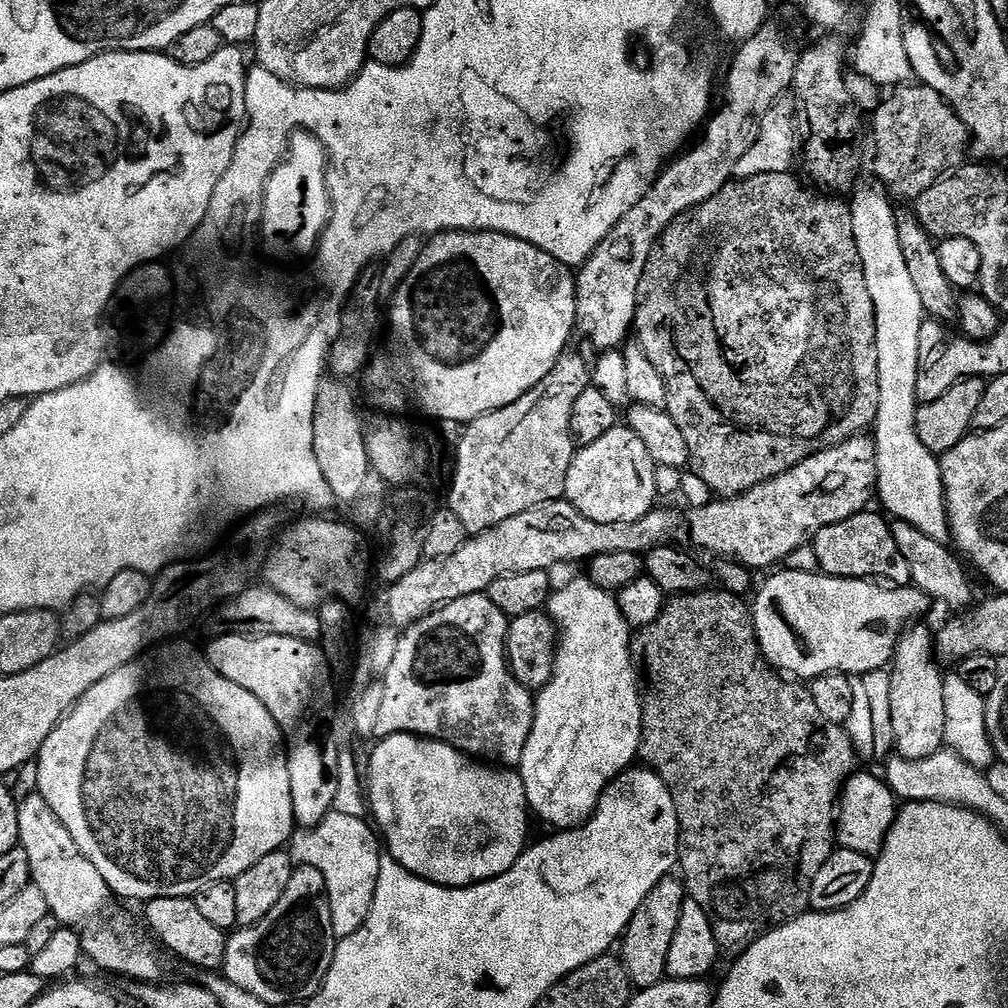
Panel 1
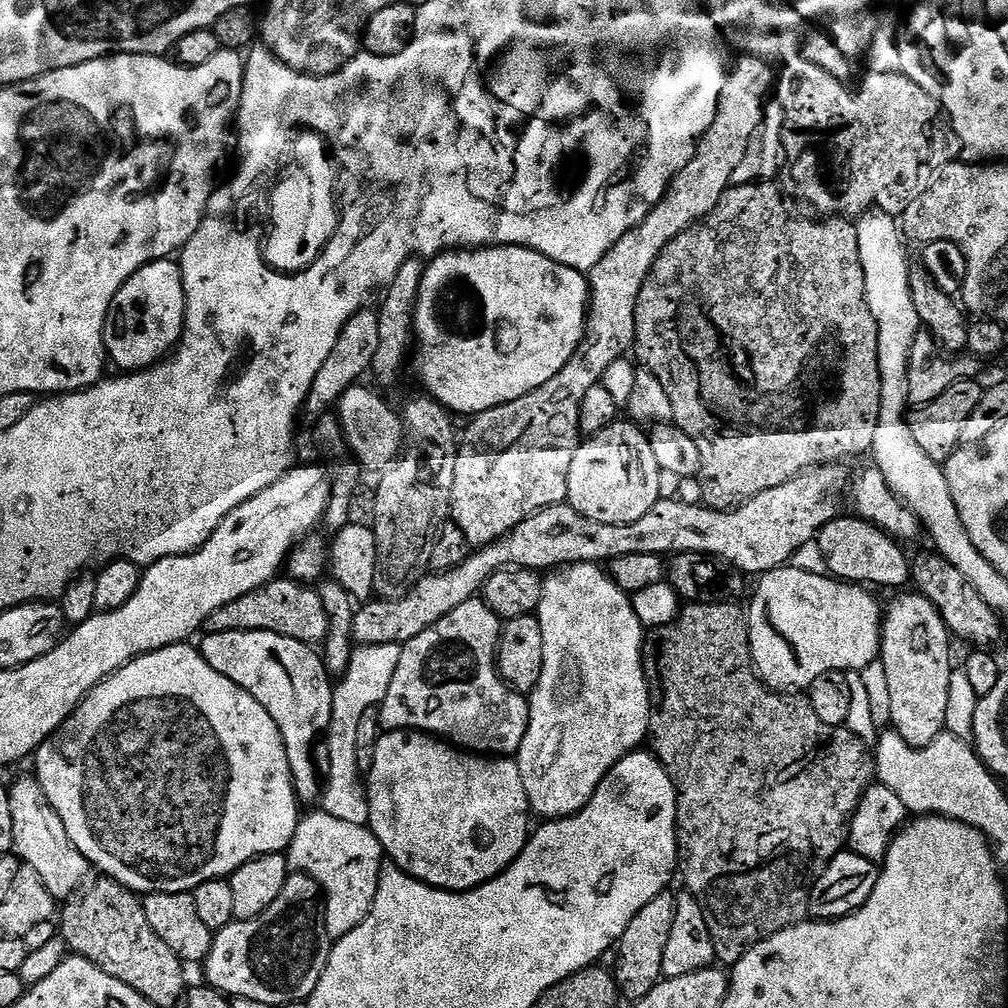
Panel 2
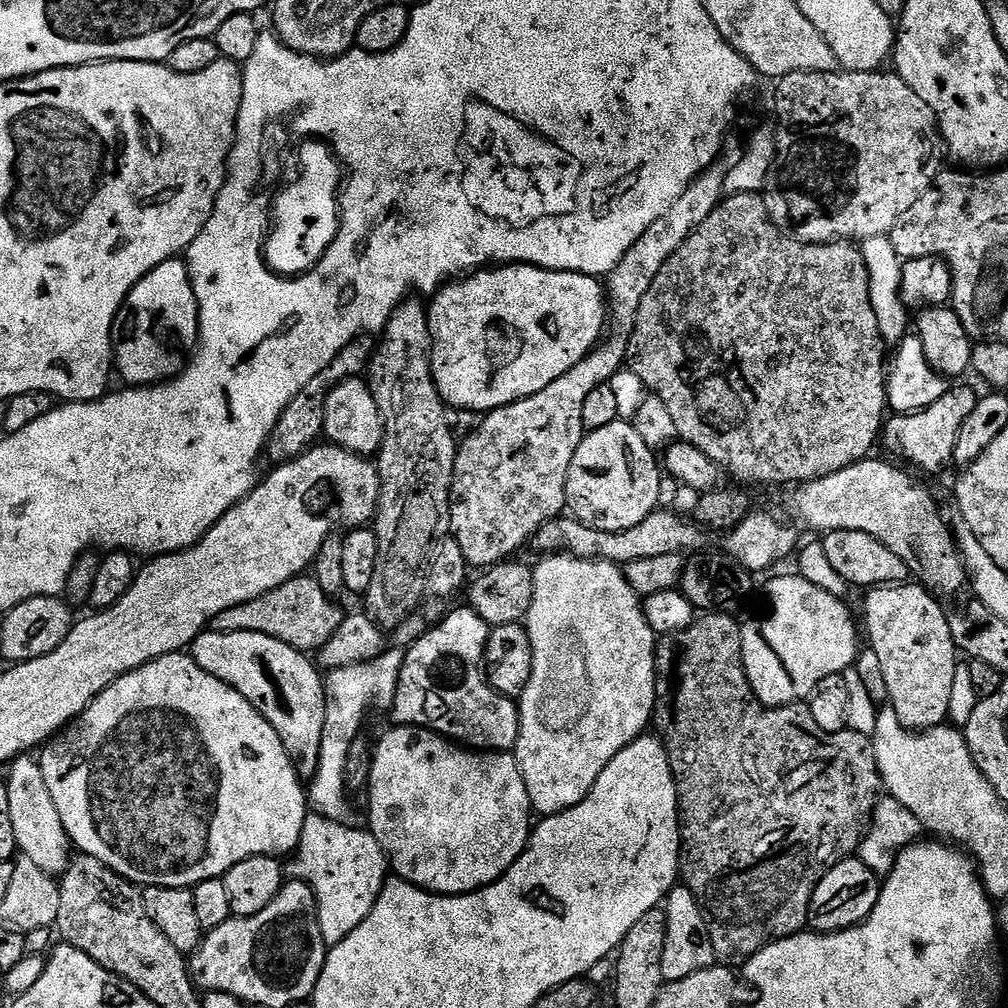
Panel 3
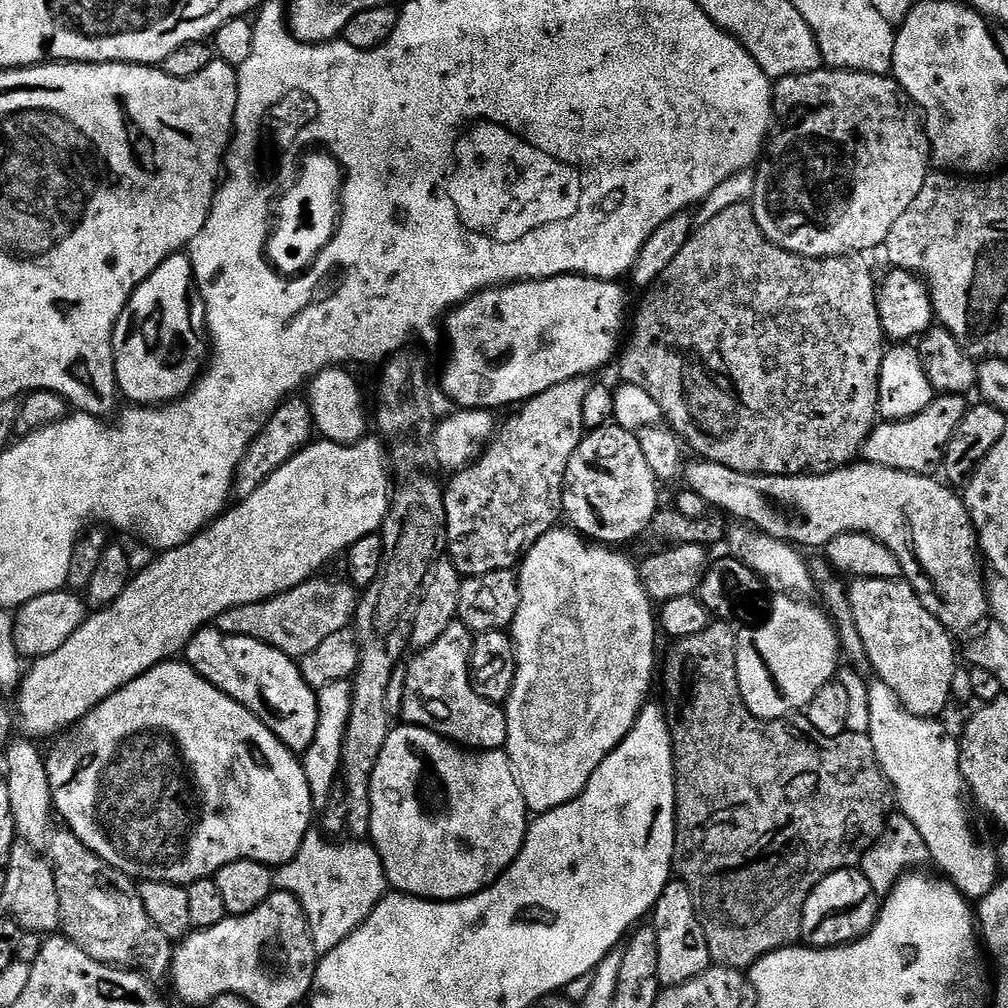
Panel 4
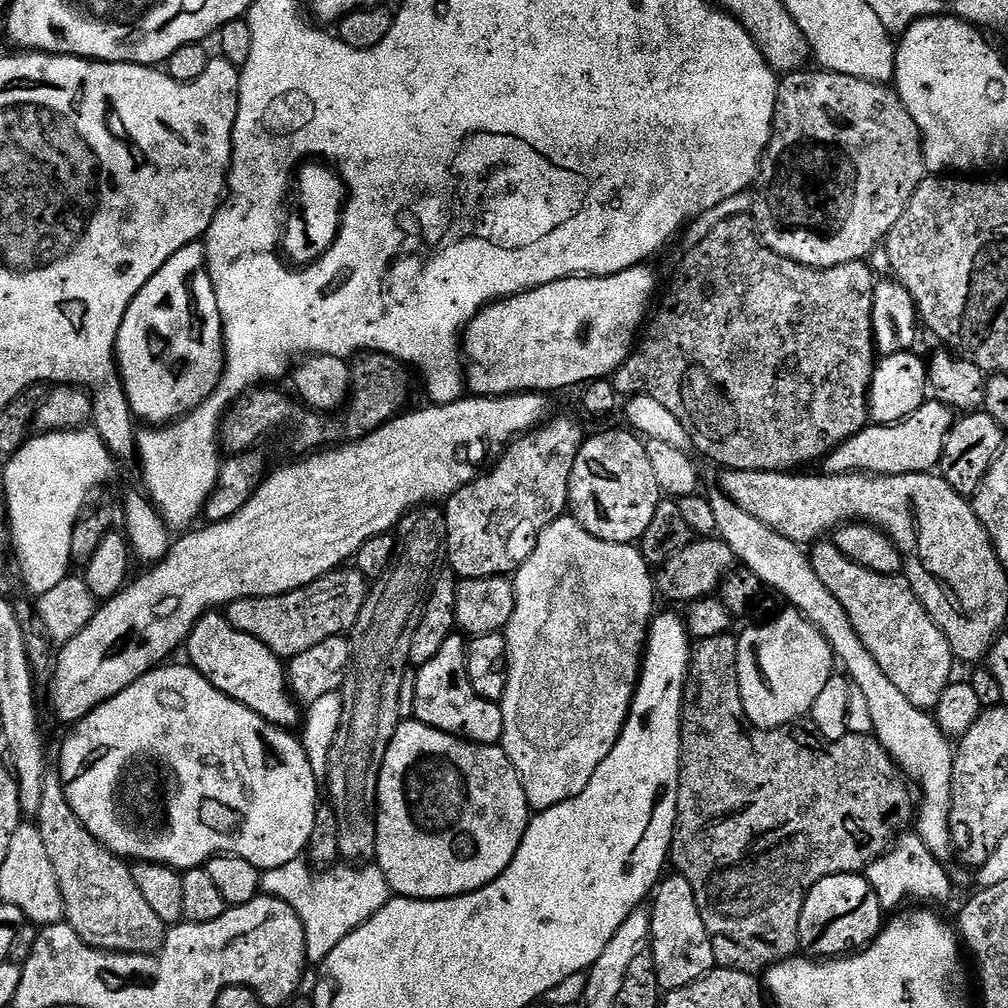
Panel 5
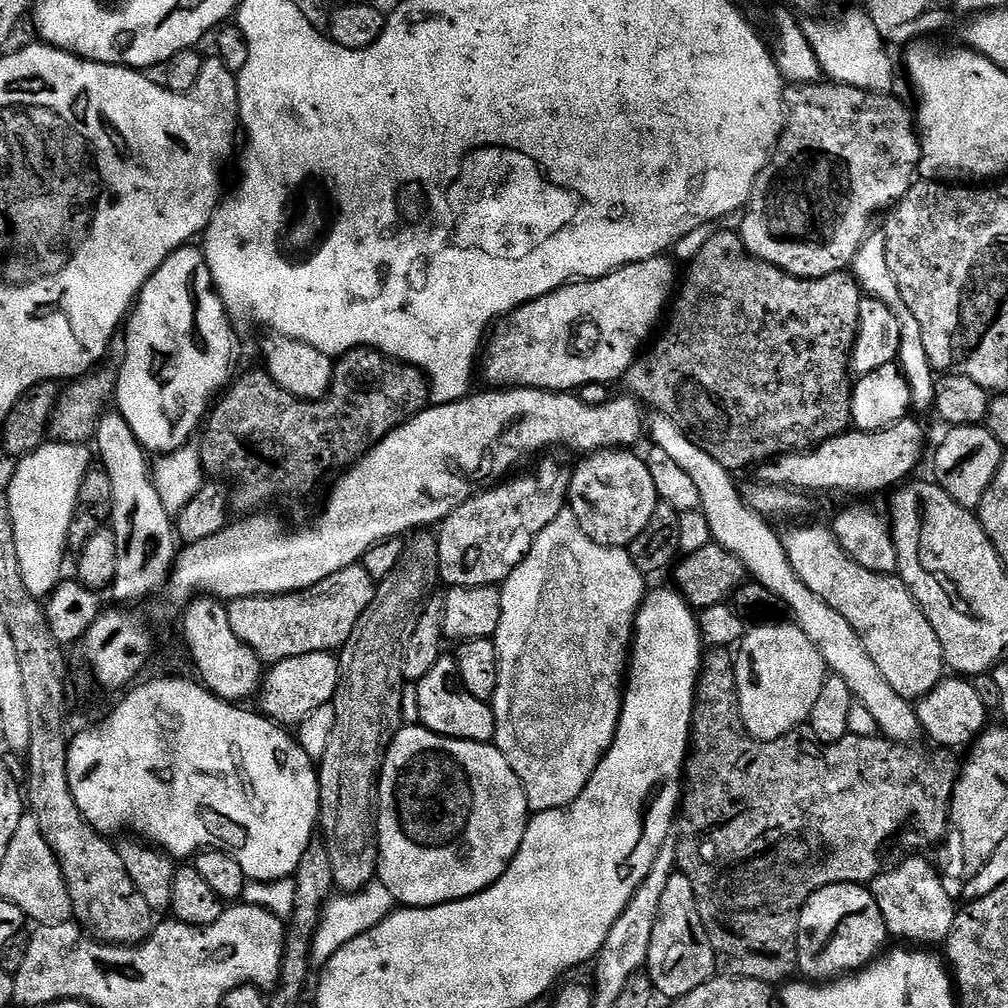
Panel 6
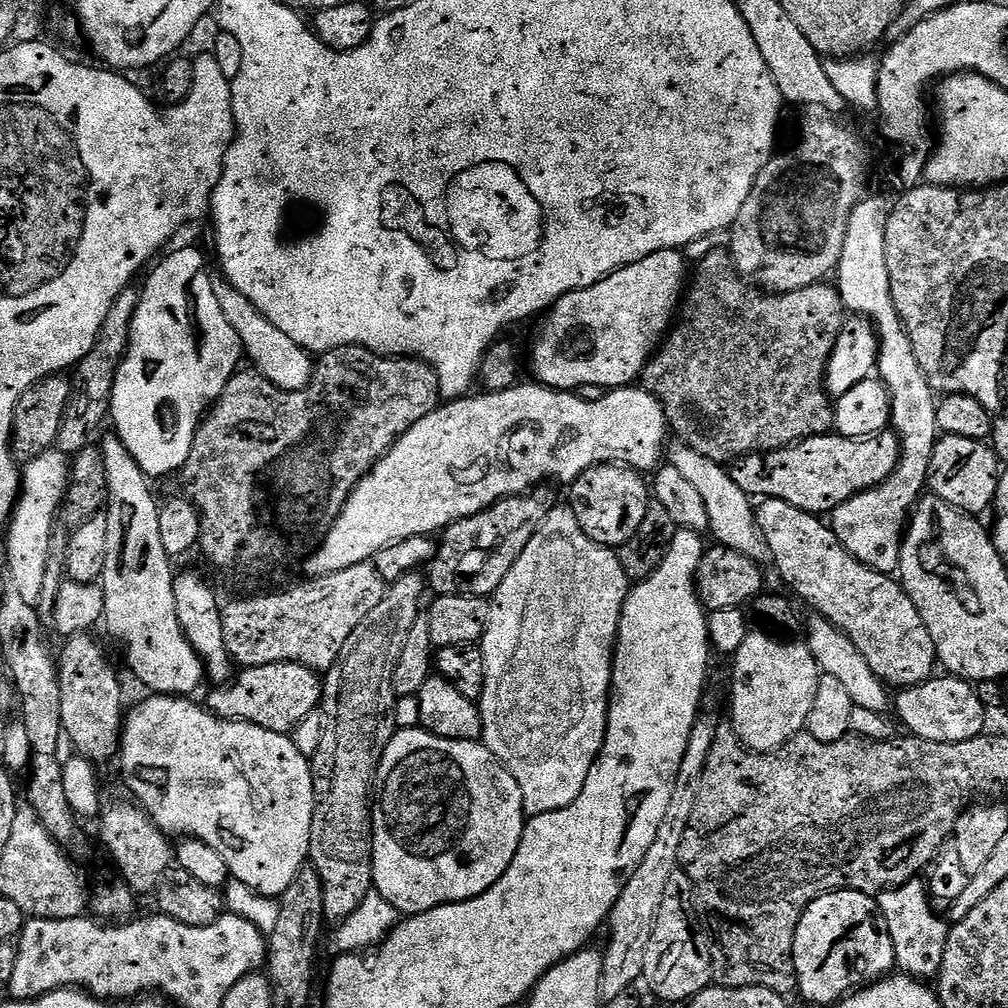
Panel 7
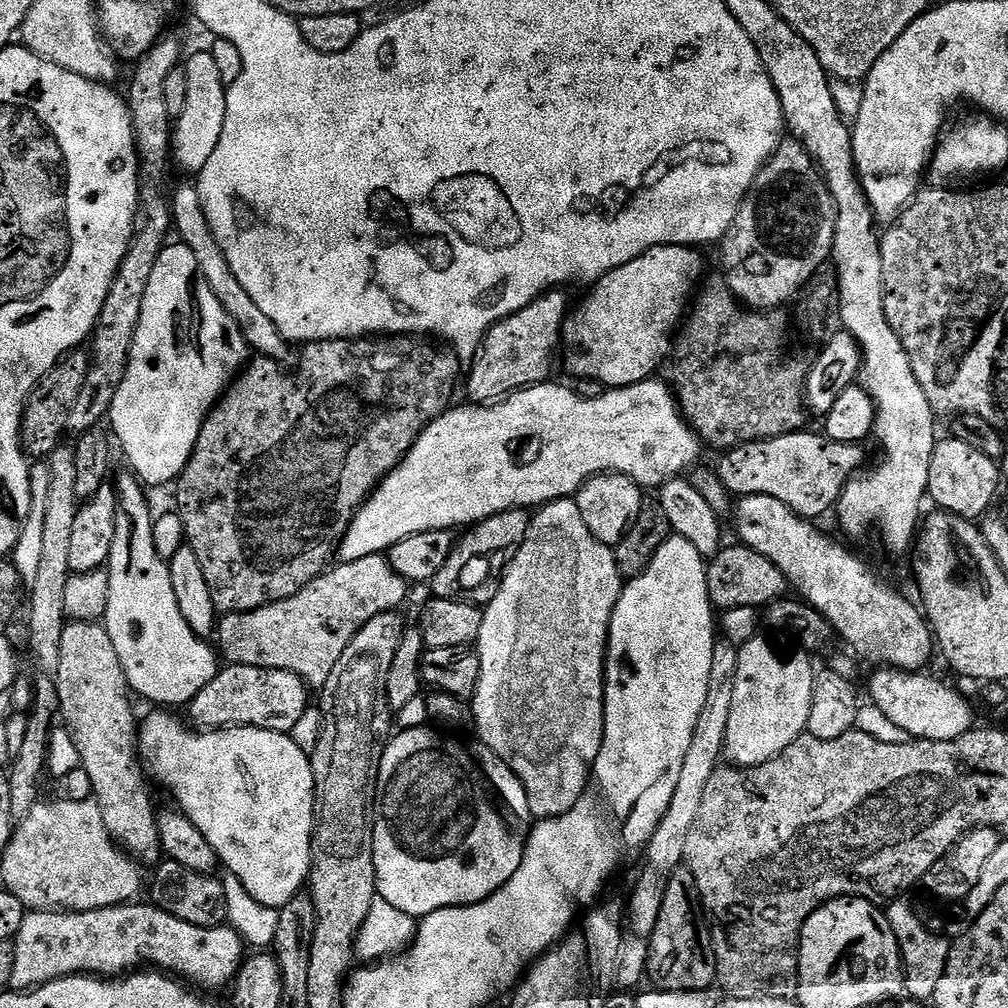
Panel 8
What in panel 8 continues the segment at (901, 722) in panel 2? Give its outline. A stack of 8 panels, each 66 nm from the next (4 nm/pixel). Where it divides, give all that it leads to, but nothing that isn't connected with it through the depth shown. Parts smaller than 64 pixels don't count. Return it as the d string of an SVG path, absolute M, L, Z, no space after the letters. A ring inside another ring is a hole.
M742 496L735 501L736 532L739 543L745 548L770 558L778 570L788 580L793 589L797 588L799 599L806 602L814 611L824 616L837 637L844 639L857 657L869 660L872 666L883 666L898 671L919 673L927 669L928 659L934 656L934 637L931 627L921 609L916 608L904 596L899 596L888 584L883 584L858 557L824 532L815 528L811 519L790 510L778 498L769 496Z

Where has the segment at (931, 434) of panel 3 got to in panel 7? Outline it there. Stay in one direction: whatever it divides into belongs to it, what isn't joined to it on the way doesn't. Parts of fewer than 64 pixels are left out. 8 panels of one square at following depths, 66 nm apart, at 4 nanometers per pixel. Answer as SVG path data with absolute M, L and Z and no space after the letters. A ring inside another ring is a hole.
M885 430L879 432L877 436L864 436L860 440L846 438L839 434L811 436L798 441L797 444L791 444L789 448L779 448L773 452L756 452L752 456L733 460L730 471L738 490L745 492L749 498L781 500L790 502L790 506L798 506L798 510L828 514L842 502L857 496L859 492L865 492L886 482L886 478L890 478L890 474L896 469L899 461L900 437L895 431Z

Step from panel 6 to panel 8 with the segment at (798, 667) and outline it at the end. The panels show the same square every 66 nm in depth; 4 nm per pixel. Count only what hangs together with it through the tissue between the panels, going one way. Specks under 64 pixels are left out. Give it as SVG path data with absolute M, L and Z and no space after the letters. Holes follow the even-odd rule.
M763 638L739 645L734 703L730 706L724 743L724 756L729 765L753 768L770 762L790 742L807 733L817 669L812 668L813 657L807 651L798 652L797 656L783 660Z

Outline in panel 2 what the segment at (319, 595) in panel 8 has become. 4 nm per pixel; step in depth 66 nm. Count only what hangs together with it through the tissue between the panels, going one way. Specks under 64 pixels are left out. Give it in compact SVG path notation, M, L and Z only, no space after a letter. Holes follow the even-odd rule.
M277 578L258 590L250 590L250 594L242 594L242 598L234 598L234 602L226 602L222 610L214 610L206 628L208 632L273 632L320 646L327 638L328 616L315 587L291 578Z

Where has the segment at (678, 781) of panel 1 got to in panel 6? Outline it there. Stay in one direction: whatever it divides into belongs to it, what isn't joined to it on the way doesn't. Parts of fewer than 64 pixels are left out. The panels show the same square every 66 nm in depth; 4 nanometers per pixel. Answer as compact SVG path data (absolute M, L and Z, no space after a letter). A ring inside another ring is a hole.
M714 648L703 653L700 662L700 676L696 680L696 701L694 702L694 710L692 711L692 735L690 737L690 751L686 761L686 767L682 777L682 799L678 805L678 831L675 833L676 837L676 867L685 876L690 878L690 886L694 886L694 898L698 902L698 910L702 914L702 922L708 931L708 937L712 943L712 949L716 955L717 969L725 976L736 976L739 980L761 980L767 984L776 986L781 982L787 981L791 972L797 971L798 965L796 963L796 931L798 930L798 918L800 911L803 910L805 902L818 891L820 888L825 888L831 884L863 884L865 886L871 885L872 880L879 876L881 872L885 871L893 862L899 862L913 854L923 853L923 848L928 848L931 844L936 844L944 836L944 831L949 831L950 828L950 809L952 806L952 788L956 784L956 777L958 775L958 760L956 764L955 755L949 754L947 751L937 751L936 757L931 760L924 752L919 752L916 746L909 746L907 744L898 744L895 740L881 739L879 735L870 737L856 737L851 735L843 736L836 744L821 744L819 740L813 738L807 731L797 730L788 732L781 740L755 740L750 733L744 728L744 723L740 717L740 703L738 702L738 694L736 693L736 662L733 653L726 648ZM717 668L721 672L721 676L708 676L712 671ZM724 695L728 699L728 704L723 704L720 700L708 700L704 704L704 699L707 696L720 696Z

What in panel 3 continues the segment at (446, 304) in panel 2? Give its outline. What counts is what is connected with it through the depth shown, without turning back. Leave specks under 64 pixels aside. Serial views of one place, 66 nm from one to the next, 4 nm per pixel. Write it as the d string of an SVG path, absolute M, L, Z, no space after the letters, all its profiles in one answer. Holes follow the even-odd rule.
M533 264L489 266L445 283L431 297L431 300L426 311L428 313L428 329L432 335L432 377L444 403L452 410L465 408L468 412L487 414L496 408L518 402L530 394L538 394L538 390L546 390L546 386L550 386L550 382L558 382L558 378L562 378L562 374L574 370L574 366L578 366L578 362L582 362L582 358L588 356L588 353L600 343L606 332L605 285L597 277L584 276L581 272L555 272Z

